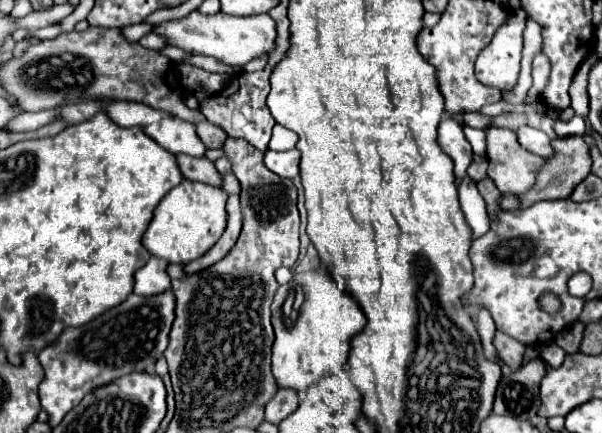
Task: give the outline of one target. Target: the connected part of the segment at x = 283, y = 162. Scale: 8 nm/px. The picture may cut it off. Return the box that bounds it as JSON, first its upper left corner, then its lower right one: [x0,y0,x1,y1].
[264,149,300,179]

